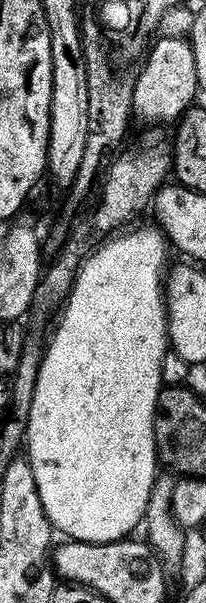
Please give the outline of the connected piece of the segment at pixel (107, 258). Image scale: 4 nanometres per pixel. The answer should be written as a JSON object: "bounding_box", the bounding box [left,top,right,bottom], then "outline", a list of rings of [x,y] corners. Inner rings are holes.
{"bounding_box":[25,227,169,542],"outline":[[[128,227],[122,234],[115,234],[103,240],[95,251],[89,253],[87,258],[82,261],[71,293],[67,296],[67,302],[61,308],[63,321],[60,322],[59,329],[52,334],[51,345],[48,346],[47,353],[45,351],[42,353],[37,374],[37,386],[33,390],[33,402],[27,419],[25,456],[31,461],[33,478],[37,478],[37,490],[41,494],[45,514],[51,520],[52,529],[59,531],[60,528],[64,532],[62,534],[64,537],[73,540],[113,542],[130,537],[134,533],[131,531],[138,524],[140,527],[144,523],[147,515],[147,499],[153,490],[153,482],[157,475],[154,420],[155,404],[158,402],[160,389],[164,387],[161,382],[161,358],[169,350],[167,305],[165,303],[165,269],[168,267],[169,241],[158,227],[133,227]]]}

